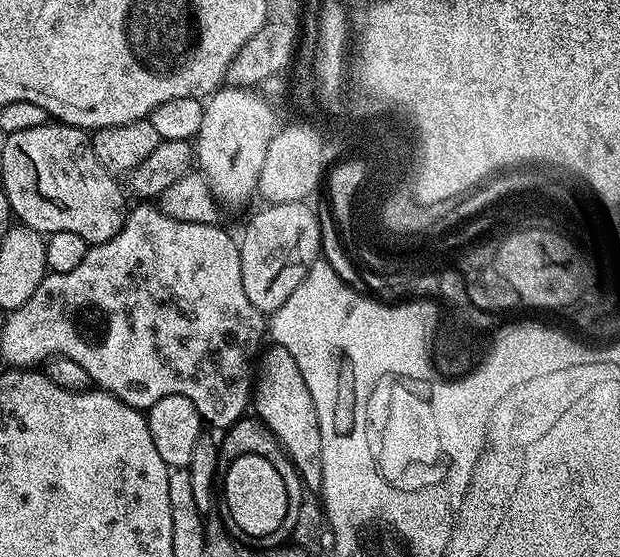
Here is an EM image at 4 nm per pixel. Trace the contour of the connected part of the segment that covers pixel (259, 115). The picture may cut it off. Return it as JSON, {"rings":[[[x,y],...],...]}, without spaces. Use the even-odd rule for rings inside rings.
{"rings":[[[223,86],[205,100],[202,109],[202,120],[196,136],[196,167],[210,187],[210,194],[221,206],[223,203],[226,207],[242,207],[250,198],[255,198],[258,189],[260,165],[264,165],[264,155],[275,124],[274,118],[270,116],[271,104],[262,100],[258,93],[245,87]]]}

